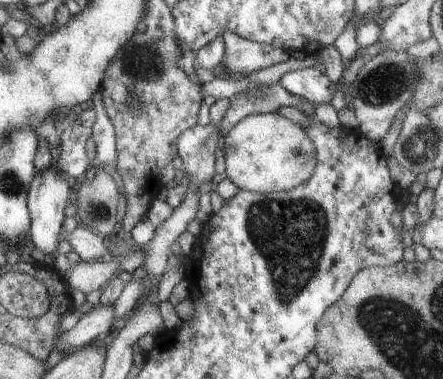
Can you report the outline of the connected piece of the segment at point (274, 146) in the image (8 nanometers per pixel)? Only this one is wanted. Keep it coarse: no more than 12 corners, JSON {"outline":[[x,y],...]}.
{"outline":[[277,113],[223,136],[239,190],[286,191],[314,173],[313,142]]}

